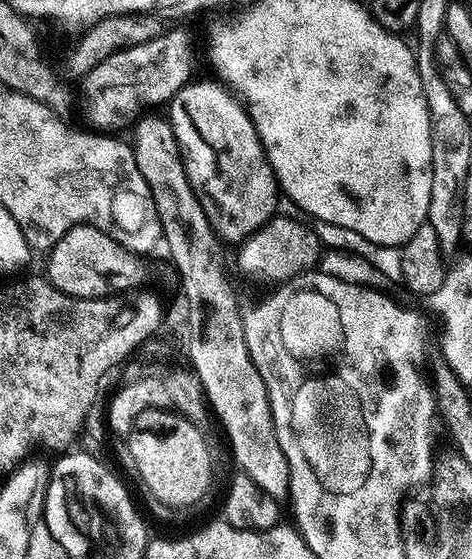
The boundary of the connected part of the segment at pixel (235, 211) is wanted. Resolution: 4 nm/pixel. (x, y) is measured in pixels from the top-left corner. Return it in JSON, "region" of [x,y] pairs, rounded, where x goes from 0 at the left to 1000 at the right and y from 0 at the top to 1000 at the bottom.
{"region":[[[458,143],[415,145],[392,152],[377,166],[356,175],[354,215],[373,245],[398,327],[413,342],[441,395],[475,433],[508,435],[578,392],[587,377],[583,374],[591,333],[519,190],[479,154]]]}

